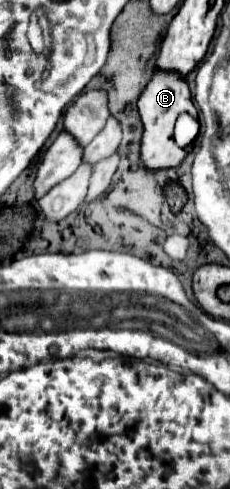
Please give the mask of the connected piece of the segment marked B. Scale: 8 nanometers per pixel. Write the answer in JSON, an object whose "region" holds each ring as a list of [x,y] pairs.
{"region":[[[155,71],[153,79],[149,81],[149,85],[145,87],[145,91],[141,93],[139,101],[139,115],[141,121],[145,125],[143,131],[143,141],[141,141],[141,161],[143,167],[147,171],[161,171],[161,169],[171,169],[171,167],[179,167],[181,161],[185,159],[187,151],[179,149],[175,139],[173,139],[173,127],[175,121],[181,113],[189,113],[191,117],[197,119],[197,109],[191,101],[191,93],[189,93],[189,85],[185,79],[177,77],[175,73],[163,73],[163,71]]]}

